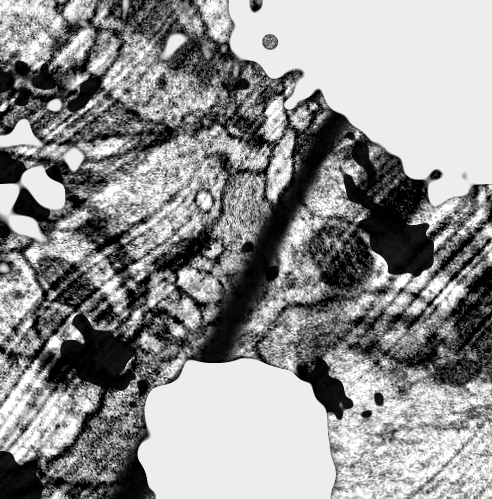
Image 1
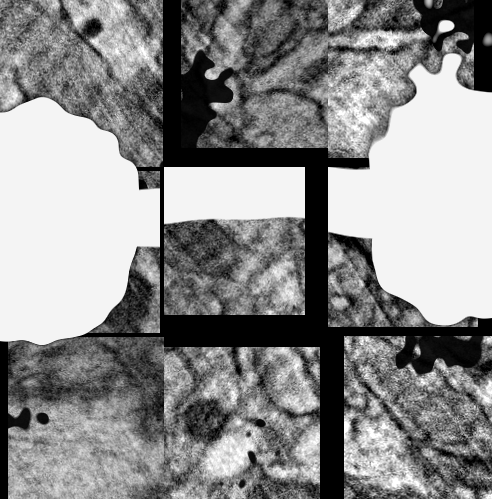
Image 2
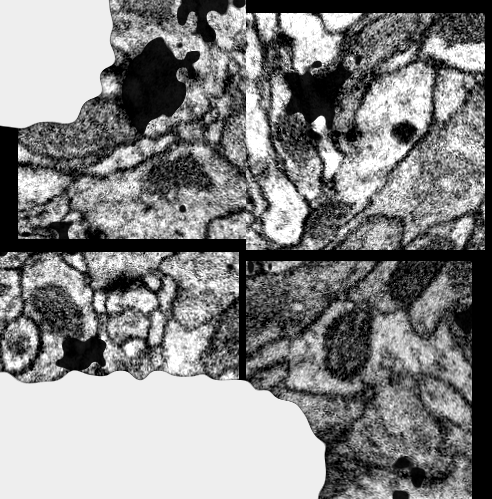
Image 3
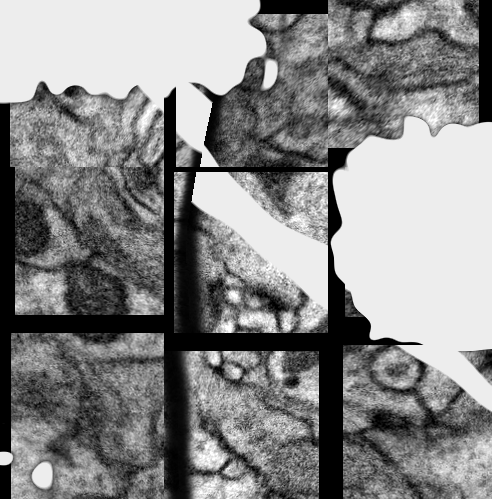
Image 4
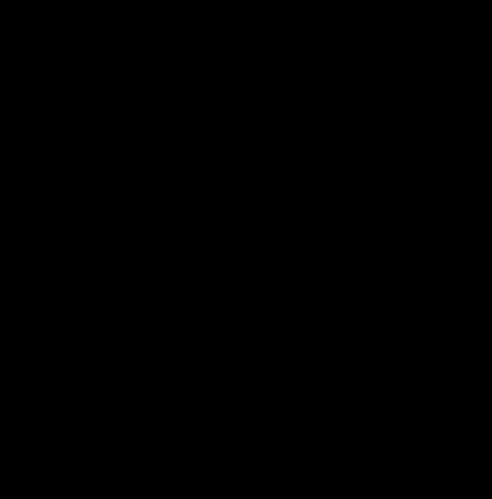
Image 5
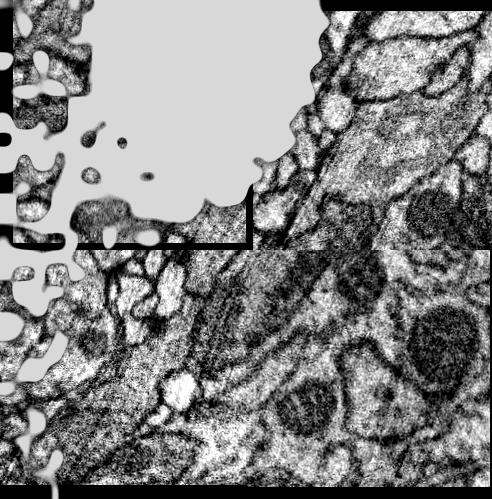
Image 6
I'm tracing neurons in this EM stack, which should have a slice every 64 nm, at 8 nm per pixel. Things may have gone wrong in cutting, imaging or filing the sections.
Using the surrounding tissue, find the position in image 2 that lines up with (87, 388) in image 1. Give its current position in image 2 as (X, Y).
(461, 374)

